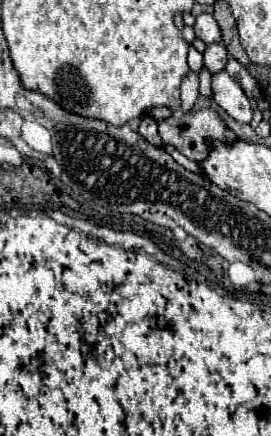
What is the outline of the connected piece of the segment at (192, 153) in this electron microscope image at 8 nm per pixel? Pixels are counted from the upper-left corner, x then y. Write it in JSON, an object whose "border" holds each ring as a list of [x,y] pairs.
{"border":[[[202,108],[202,110],[196,110],[196,112],[188,112],[188,114],[178,114],[178,118],[172,116],[168,120],[162,120],[158,130],[160,130],[164,144],[178,148],[186,158],[196,160],[196,162],[202,162],[208,156],[208,152],[210,152],[208,140],[222,140],[222,142],[230,144],[228,136],[226,136],[228,126],[220,118],[220,114],[212,108]]]}

